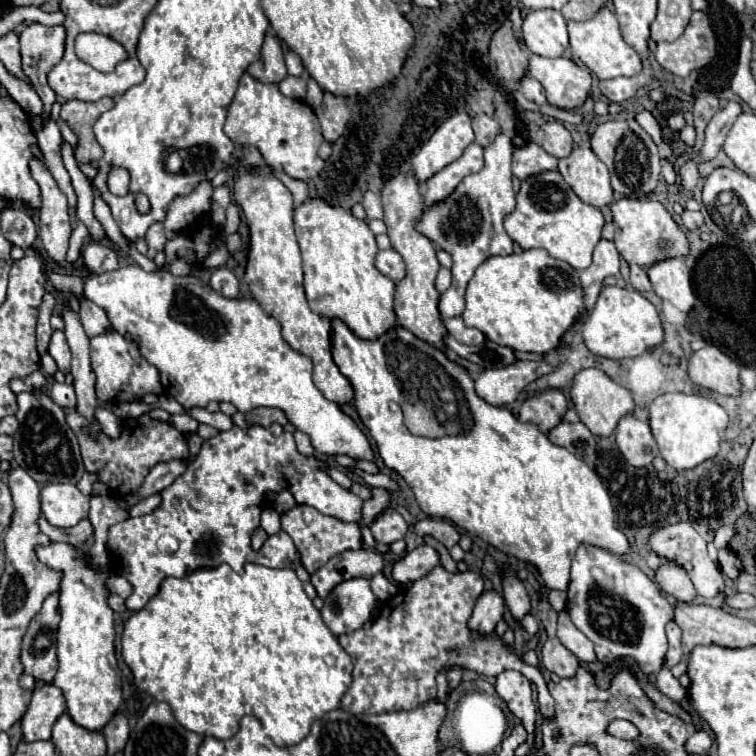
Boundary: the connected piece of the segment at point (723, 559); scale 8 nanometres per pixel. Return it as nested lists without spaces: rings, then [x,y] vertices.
[[[720,549],[718,551],[718,565],[720,565],[720,571],[730,579],[736,579],[740,575],[740,571],[742,571],[742,563],[734,555],[732,549]]]

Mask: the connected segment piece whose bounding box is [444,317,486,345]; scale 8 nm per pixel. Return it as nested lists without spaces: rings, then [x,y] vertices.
[[[452,317],[452,319],[446,319],[446,329],[448,333],[460,341],[460,343],[466,343],[466,345],[482,345],[486,341],[484,333],[478,331],[478,329],[472,329],[472,327],[466,327],[462,317]]]

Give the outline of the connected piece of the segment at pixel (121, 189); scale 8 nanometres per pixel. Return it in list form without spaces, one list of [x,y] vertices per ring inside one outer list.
[[[124,169],[110,171],[108,189],[110,189],[114,195],[126,195],[126,193],[128,193],[128,171],[124,171]]]

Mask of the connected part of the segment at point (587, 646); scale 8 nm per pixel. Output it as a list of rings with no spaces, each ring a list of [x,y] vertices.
[[[566,611],[558,613],[558,639],[560,643],[570,649],[580,661],[596,661],[594,645],[592,641],[570,621],[570,615]]]

